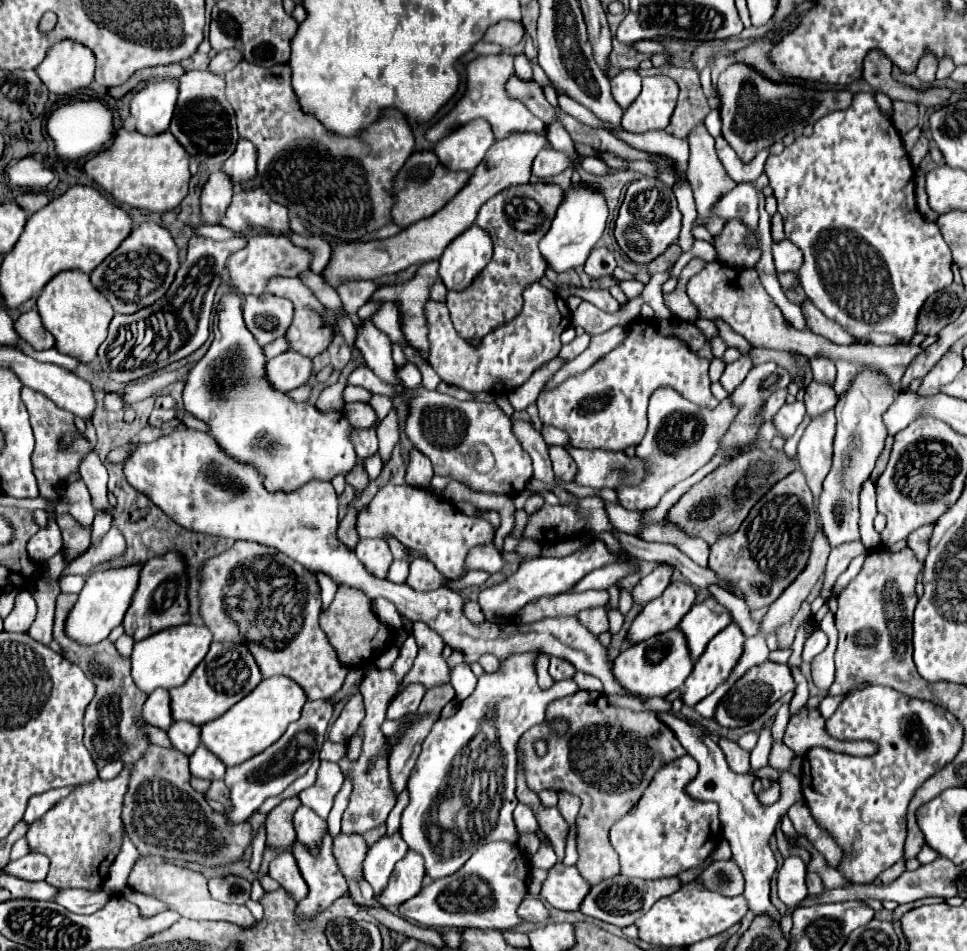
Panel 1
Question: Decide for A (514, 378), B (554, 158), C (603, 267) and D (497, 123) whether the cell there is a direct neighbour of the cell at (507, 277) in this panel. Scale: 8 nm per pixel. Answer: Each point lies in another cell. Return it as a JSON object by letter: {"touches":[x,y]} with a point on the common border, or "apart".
{"A":{"touches":[517,315]},"B":{"touches":[540,180]},"C":"apart","D":"apart"}

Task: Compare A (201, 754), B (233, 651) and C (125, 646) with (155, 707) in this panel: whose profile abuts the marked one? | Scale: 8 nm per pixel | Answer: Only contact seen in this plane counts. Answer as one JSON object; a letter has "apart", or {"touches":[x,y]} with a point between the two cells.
{"A":"apart","B":{"touches":[169,706]},"C":"apart"}

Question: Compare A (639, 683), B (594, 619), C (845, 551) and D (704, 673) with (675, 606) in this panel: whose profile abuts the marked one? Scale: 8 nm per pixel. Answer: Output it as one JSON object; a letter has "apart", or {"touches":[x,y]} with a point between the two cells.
{"A":{"touches":[653,636]},"B":"apart","C":"apart","D":"apart"}

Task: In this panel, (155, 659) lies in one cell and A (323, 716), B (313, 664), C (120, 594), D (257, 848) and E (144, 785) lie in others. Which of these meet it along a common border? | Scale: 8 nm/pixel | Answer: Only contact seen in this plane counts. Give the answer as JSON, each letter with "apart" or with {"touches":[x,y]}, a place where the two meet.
{"A":"apart","B":{"touches":[209,631]},"C":"apart","D":"apart","E":"apart"}

